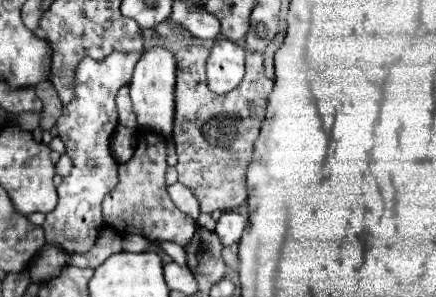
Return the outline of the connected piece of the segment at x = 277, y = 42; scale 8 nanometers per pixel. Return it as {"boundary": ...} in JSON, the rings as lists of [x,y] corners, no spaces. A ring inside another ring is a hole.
{"boundary":[[[277,33],[275,35],[275,39],[267,45],[267,49],[265,49],[265,75],[269,77],[269,79],[273,79],[273,55],[275,55],[275,51],[281,47],[281,43],[283,43],[283,37],[285,37],[285,33]]]}

